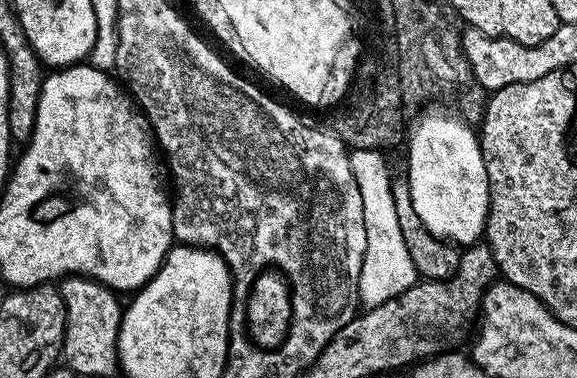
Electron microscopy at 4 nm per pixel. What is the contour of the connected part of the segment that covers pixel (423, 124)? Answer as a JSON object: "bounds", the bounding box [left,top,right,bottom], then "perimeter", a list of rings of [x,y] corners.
{"bounds":[406,109,488,245],"perimeter":[[[432,109],[425,110],[415,120],[416,128],[408,139],[406,178],[418,221],[422,221],[426,229],[430,229],[435,239],[443,239],[453,245],[479,244],[488,225],[488,174],[477,132],[456,113],[447,115],[444,111],[430,110]]]}

